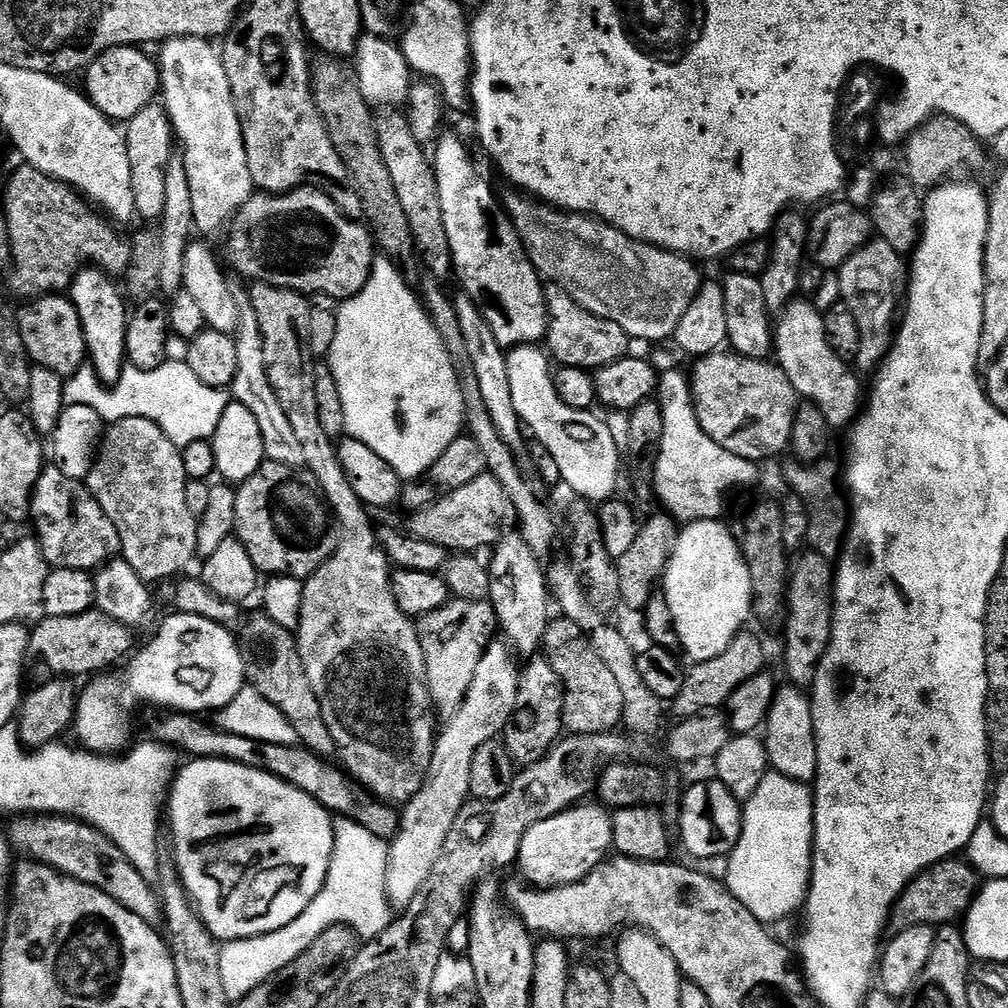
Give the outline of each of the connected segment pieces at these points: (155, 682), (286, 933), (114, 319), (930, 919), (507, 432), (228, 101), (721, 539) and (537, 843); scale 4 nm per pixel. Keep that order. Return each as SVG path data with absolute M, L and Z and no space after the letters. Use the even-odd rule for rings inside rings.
M171 614L164 620L164 632L156 636L148 644L148 649L141 656L131 657L132 665L124 672L124 680L91 681L92 688L82 692L82 702L77 703L74 717L74 733L81 745L89 752L112 754L123 749L128 740L128 712L136 708L136 700L132 696L141 696L148 704L173 704L180 714L204 714L207 708L219 709L235 698L239 689L246 684L246 663L235 635L227 632L224 624L211 624L201 616Z
M336 818L332 821L332 856L328 876L308 908L286 926L273 932L244 934L239 940L229 940L220 949L222 990L230 1002L246 998L250 990L262 986L278 970L290 966L322 934L335 924L351 928L361 941L373 940L390 923L390 905L386 895L388 844L381 837L370 834L355 818Z
M85 266L76 273L72 282L70 299L75 306L80 319L82 334L84 335L84 351L90 361L90 367L96 372L101 384L111 386L115 384L126 365L124 347L126 346L126 326L129 313L124 312L125 297L121 289L112 285L113 280L99 268Z
M949 858L934 864L916 876L896 899L890 924L896 932L910 930L910 926L956 924L967 913L978 891L978 873L971 864L960 858Z
M463 294L457 296L454 305L458 316L458 327L462 330L462 342L472 363L474 378L478 380L482 402L485 403L486 410L489 411L501 439L513 442L519 438L520 432L522 433L522 425L512 406L512 399L508 396L508 363L505 349L496 339L496 334L490 330L490 326L486 326L486 318L482 318L478 306L474 306L472 299Z
M173 38L163 45L158 55L162 107L172 121L175 139L182 142L184 150L180 155L189 178L190 198L195 205L193 210L194 226L199 234L208 236L218 232L229 223L234 212L232 208L246 203L255 193L256 187L246 160L244 135L240 129L240 119L236 113L236 103L232 97L230 78L226 78L224 57L217 45L204 38Z
M719 519L691 520L675 533L668 554L667 563L662 575L662 599L672 615L672 626L675 639L680 640L686 655L692 662L709 660L722 650L726 650L728 643L741 631L744 619L752 612L752 587L750 574L736 544L735 535Z
M588 803L573 805L564 812L539 820L522 834L516 864L531 887L543 890L578 882L603 864L613 851L611 813L603 805Z

